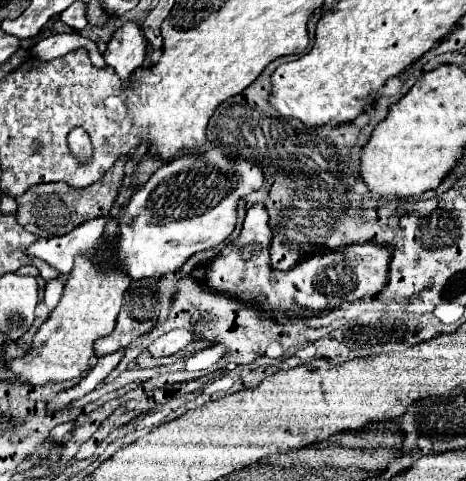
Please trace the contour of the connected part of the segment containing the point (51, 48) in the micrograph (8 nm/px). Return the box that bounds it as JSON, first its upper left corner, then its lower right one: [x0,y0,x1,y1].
[32,32,106,70]

